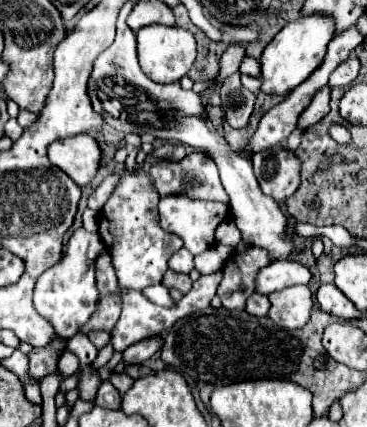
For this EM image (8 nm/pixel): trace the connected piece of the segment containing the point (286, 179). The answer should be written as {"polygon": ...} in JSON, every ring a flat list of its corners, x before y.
{"polygon":[[269,149,267,153,257,153,251,157,255,167,255,177,265,195,273,197,277,203,291,197,299,187,299,161,293,153,279,149]]}

